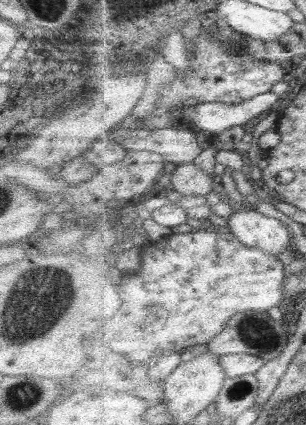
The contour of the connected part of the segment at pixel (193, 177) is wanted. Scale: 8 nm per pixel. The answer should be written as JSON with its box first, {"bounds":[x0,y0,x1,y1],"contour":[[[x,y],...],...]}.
{"bounds":[171,161,216,196],"contour":[[[196,161],[176,165],[171,176],[173,190],[179,192],[181,196],[205,196],[210,191],[214,192],[216,179],[200,168]]]}

